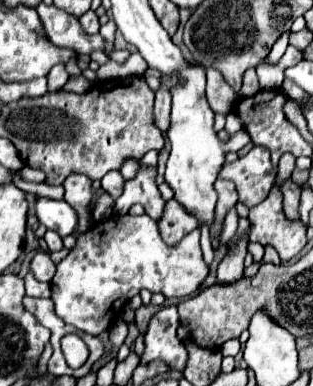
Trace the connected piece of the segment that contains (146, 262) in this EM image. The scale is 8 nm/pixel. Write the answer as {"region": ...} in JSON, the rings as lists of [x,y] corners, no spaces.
{"region":[[[123,215],[119,221],[117,217],[111,217],[93,225],[77,239],[75,249],[57,265],[57,273],[51,281],[51,299],[57,315],[89,335],[99,335],[109,329],[125,303],[139,295],[141,289],[165,297],[187,297],[195,293],[209,273],[201,255],[199,237],[201,231],[195,229],[175,247],[163,245],[157,223],[147,215]]]}

